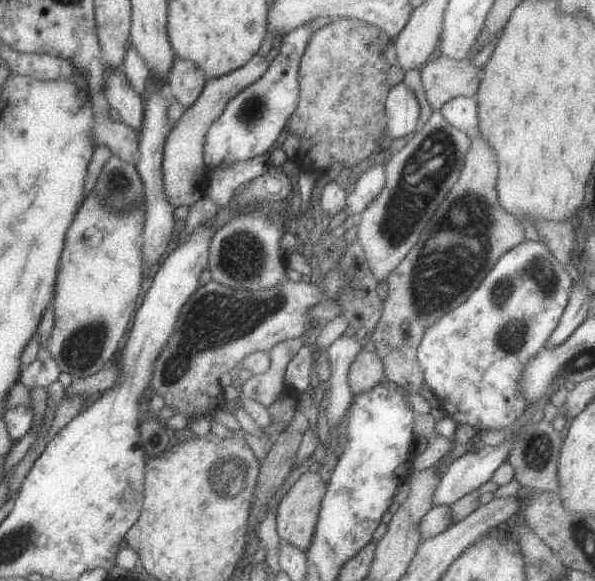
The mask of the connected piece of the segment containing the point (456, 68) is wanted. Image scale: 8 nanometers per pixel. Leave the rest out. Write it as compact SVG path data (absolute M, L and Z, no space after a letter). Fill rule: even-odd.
M446 55L431 58L421 68L421 81L433 110L456 97L471 97L479 89L478 71L466 57L457 61Z

